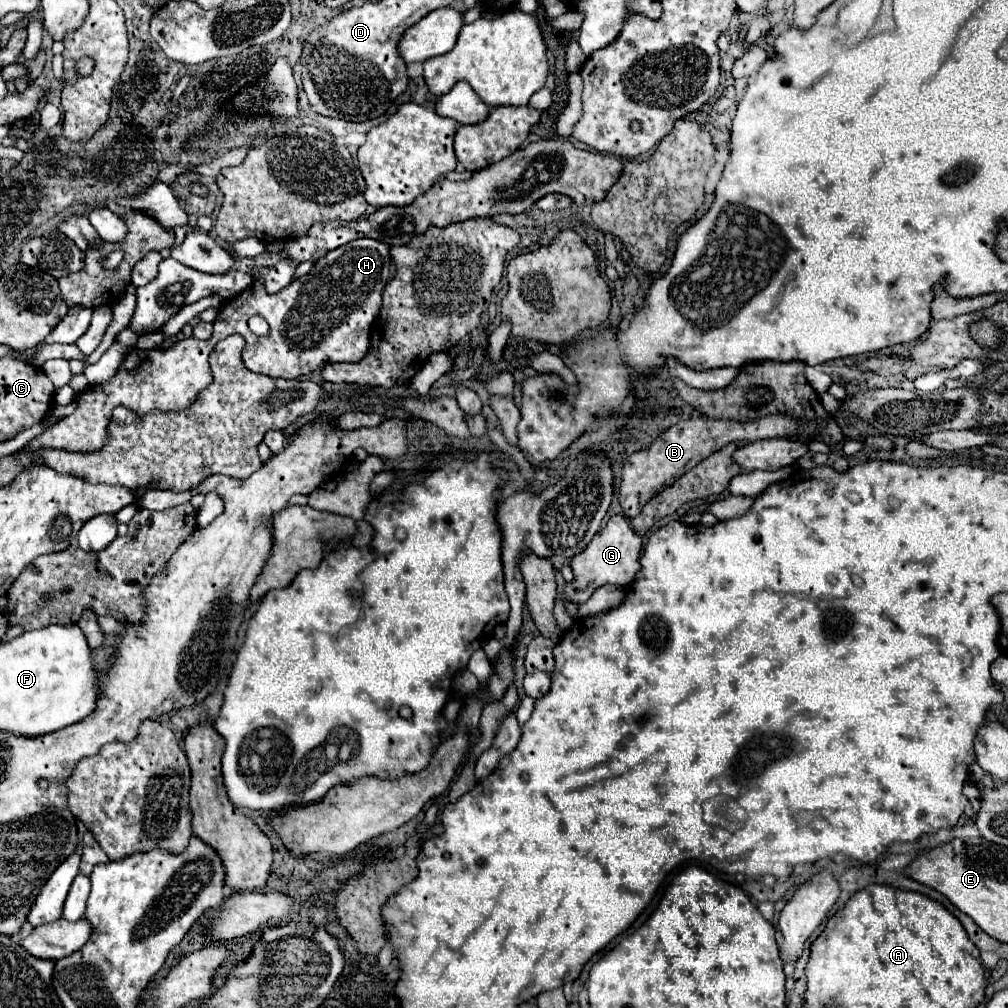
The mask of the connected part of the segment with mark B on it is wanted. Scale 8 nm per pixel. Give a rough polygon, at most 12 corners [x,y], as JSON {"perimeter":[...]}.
{"perimeter":[[789,414],[757,422],[679,420],[621,476],[631,518],[663,488],[731,442],[821,432]]}

